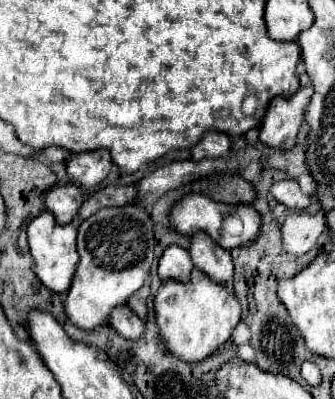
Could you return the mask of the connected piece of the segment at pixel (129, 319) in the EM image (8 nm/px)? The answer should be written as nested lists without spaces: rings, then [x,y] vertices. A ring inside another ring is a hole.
[[[121,306],[115,308],[111,312],[109,324],[125,338],[125,340],[141,340],[143,332],[145,332],[145,324],[137,318],[137,314],[133,314],[133,310],[129,306]]]

